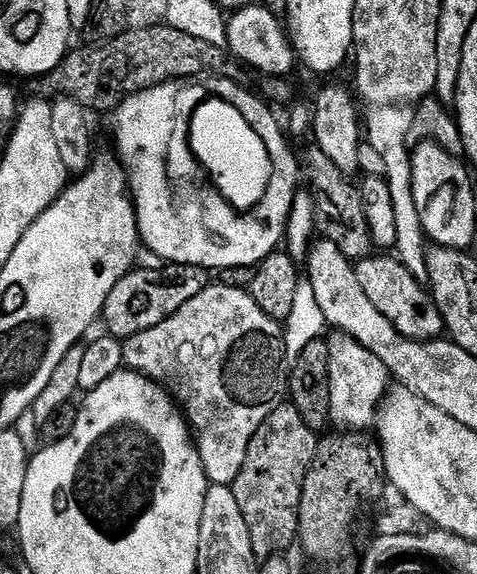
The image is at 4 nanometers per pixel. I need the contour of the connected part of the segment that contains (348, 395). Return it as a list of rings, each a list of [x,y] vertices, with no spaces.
[[[331,332],[325,338],[328,347],[328,379],[330,380],[330,419],[342,431],[366,431],[377,422],[388,396],[392,376],[384,363],[376,359],[355,340],[342,332]]]

